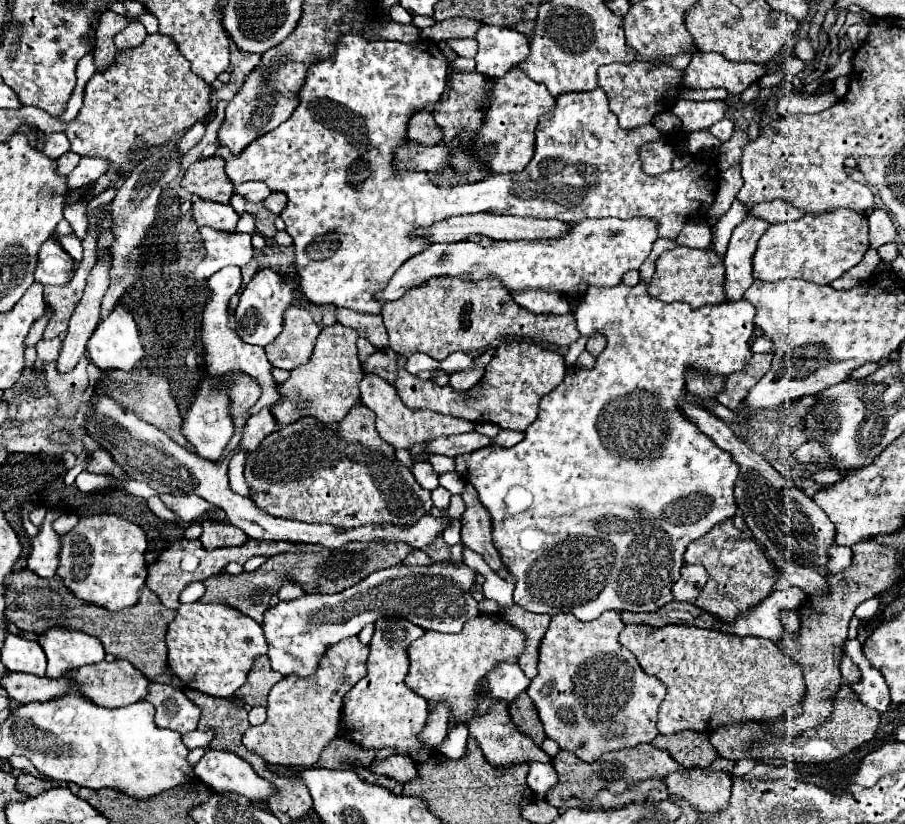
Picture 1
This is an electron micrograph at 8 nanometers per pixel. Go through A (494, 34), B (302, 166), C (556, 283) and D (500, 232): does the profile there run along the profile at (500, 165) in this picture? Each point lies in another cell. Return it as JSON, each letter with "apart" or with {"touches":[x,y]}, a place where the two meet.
{"A":{"touches":[504,73]},"B":{"touches":[534,143]},"C":"apart","D":"apart"}

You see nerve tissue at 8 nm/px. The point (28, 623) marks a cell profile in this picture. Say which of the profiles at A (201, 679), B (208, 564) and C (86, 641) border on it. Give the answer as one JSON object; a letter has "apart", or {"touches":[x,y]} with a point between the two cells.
{"A":{"touches":[167,653]},"B":{"touches":[159,599]},"C":{"touches":[78,630]}}

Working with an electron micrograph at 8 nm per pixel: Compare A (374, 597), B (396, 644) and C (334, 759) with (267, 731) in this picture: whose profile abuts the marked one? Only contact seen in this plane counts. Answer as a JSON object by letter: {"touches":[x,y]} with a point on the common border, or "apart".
{"A":{"touches":[320,659]},"B":{"touches":[351,688]},"C":{"touches":[323,748]}}

